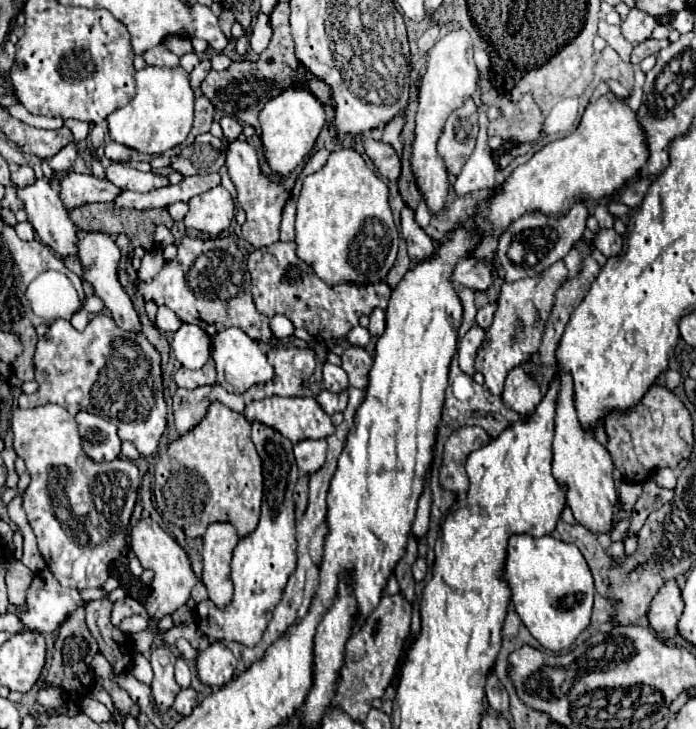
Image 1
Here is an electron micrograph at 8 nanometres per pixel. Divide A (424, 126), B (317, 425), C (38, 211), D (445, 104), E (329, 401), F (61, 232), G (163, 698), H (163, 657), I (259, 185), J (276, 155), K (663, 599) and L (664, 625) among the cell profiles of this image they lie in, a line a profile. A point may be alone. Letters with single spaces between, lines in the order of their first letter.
A D
B
C F
E
G H
I
J
K L

